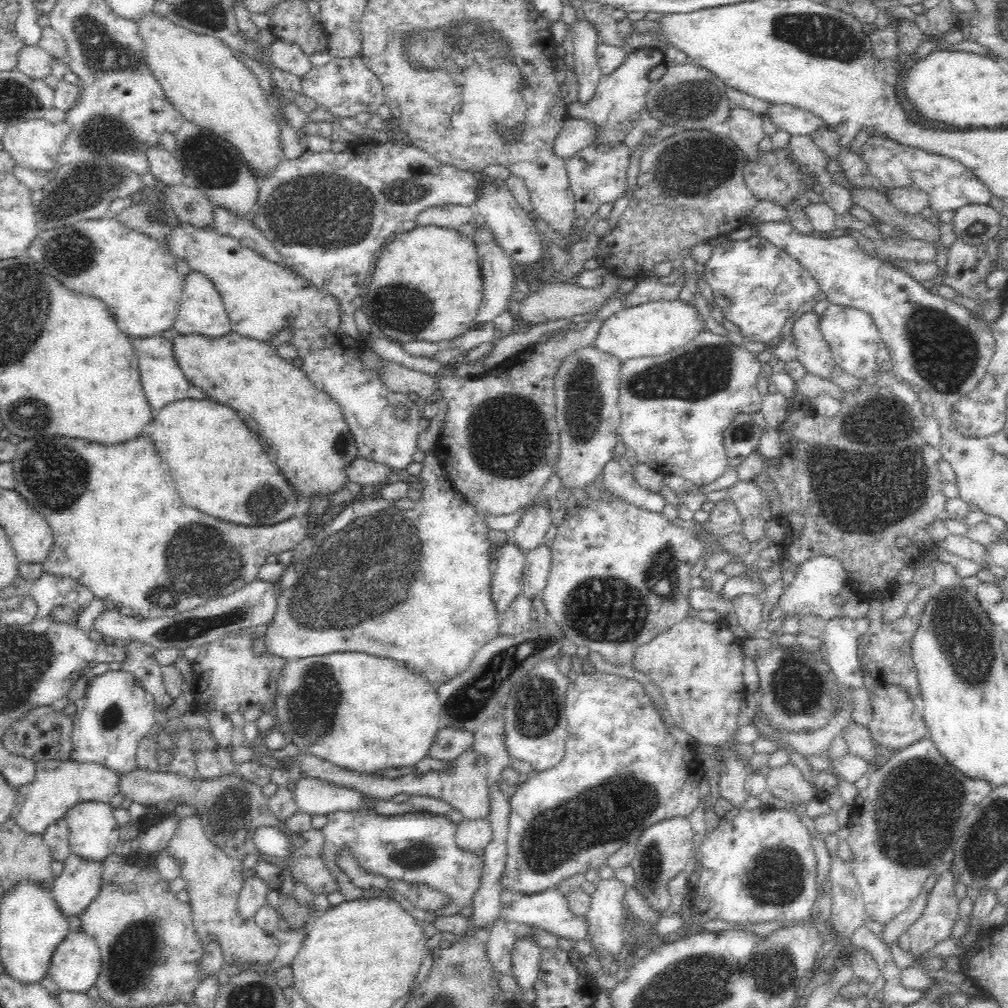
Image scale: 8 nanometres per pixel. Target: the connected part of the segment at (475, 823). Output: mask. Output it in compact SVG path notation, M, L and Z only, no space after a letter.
M488 816L480 819L464 818L458 824L455 839L460 848L476 852L484 850L492 842L493 834L494 829Z

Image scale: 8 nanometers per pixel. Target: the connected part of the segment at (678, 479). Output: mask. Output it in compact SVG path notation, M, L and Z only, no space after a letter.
M665 475L663 482L676 494L677 510L682 520L692 519L694 514L702 510L702 506L708 502L708 496L706 492L702 492L700 485L685 476Z

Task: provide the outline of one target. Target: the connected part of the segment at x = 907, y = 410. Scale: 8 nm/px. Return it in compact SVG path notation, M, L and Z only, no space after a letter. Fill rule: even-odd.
M882 344L874 355L875 370L873 374L859 379L856 387L843 389L844 397L841 399L840 410L832 417L820 416L820 414L813 411L812 405L808 401L802 402L801 407L795 410L786 410L786 420L776 428L776 431L778 431L777 442L780 443L780 447L782 447L781 463L777 468L772 468L772 466L768 467L768 465L760 466L760 456L758 454L760 448L756 448L742 464L736 467L739 481L751 483L759 471L761 471L766 474L768 482L772 482L772 486L775 486L774 492L776 493L772 499L780 499L781 515L779 519L781 523L784 524L786 532L788 533L780 544L781 557L779 561L796 572L796 570L800 568L800 564L804 564L806 560L810 560L810 558L814 556L828 555L841 558L845 567L850 572L849 576L856 588L856 593L863 598L869 598L873 591L894 590L899 570L907 566L908 560L910 560L910 558L912 558L912 560L920 560L927 555L927 552L921 552L920 554L918 554L918 552L910 552L910 554L908 554L908 550L898 550L898 548L894 548L892 544L896 544L898 538L908 538L908 540L920 542L920 538L924 538L924 534L928 532L926 528L929 528L937 519L938 514L945 508L947 498L942 492L944 479L942 478L942 472L940 472L940 466L938 466L940 460L944 459L942 452L938 447L928 445L928 442L924 440L924 434L920 434L920 429L924 426L925 422L924 404L919 401L918 395L911 390L911 386L904 384L904 386L906 386L906 390L904 390L904 388L900 388L900 382L898 382L898 384L894 382L896 378L890 378L890 376L894 376L894 374L888 374L893 368L892 359L890 359L888 355L887 348ZM792 515L796 515L796 517L802 519L802 524L800 524L798 530L795 530L795 528L791 526Z

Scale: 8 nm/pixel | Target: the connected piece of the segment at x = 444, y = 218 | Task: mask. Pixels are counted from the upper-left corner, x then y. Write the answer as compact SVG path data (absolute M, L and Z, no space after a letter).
M434 205L420 210L415 216L417 226L442 226L472 236L475 209L462 205Z

